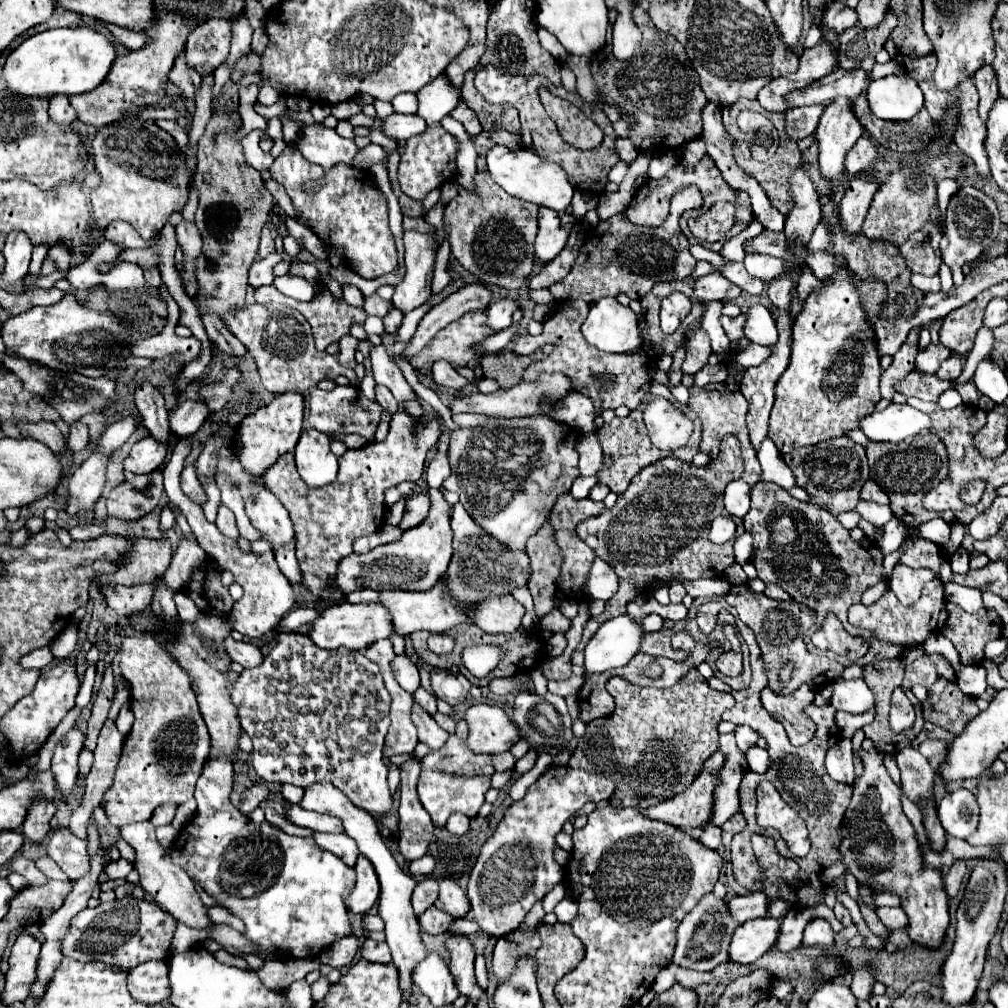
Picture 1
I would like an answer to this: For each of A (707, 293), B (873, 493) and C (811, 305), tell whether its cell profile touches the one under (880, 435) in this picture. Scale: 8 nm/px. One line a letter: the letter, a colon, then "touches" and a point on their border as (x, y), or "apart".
A: apart
B: apart
C: touches (862, 417)

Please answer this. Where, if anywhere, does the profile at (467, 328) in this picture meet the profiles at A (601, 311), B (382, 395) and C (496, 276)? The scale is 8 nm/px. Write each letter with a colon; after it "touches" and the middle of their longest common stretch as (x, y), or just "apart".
A: apart
B: apart
C: apart

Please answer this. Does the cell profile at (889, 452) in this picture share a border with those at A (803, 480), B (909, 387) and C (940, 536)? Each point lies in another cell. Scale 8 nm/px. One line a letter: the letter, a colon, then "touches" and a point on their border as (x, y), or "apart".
A: touches (867, 462)
B: apart
C: touches (932, 519)

